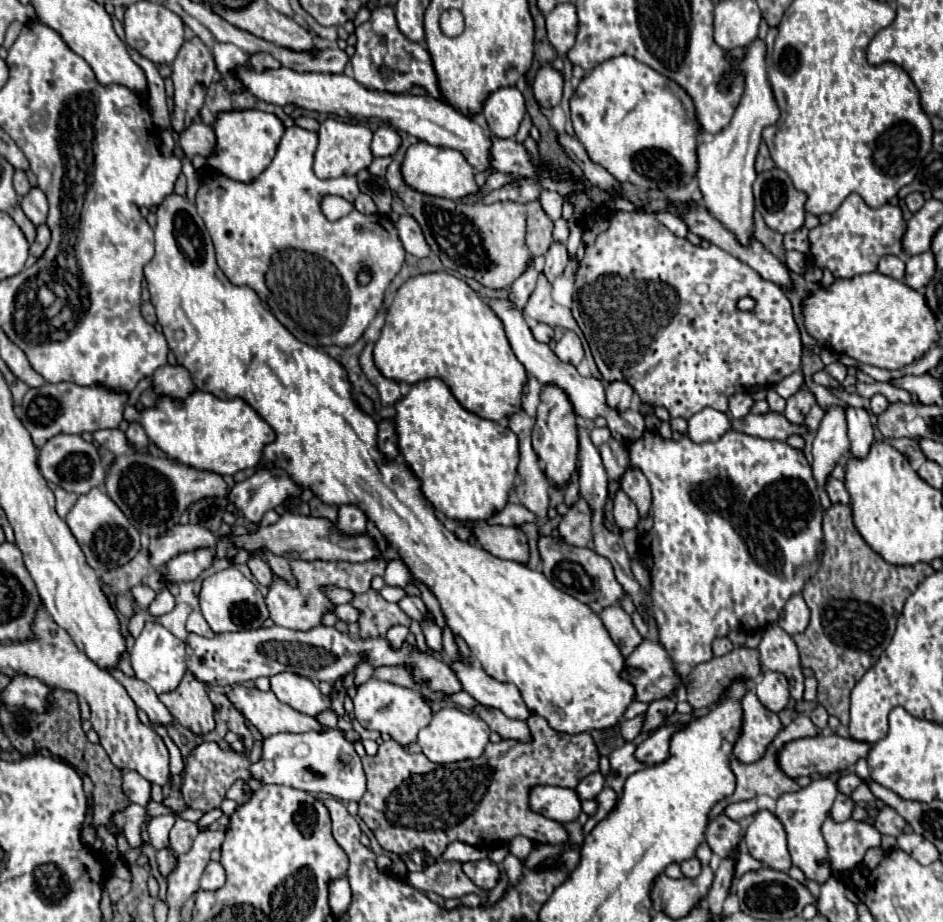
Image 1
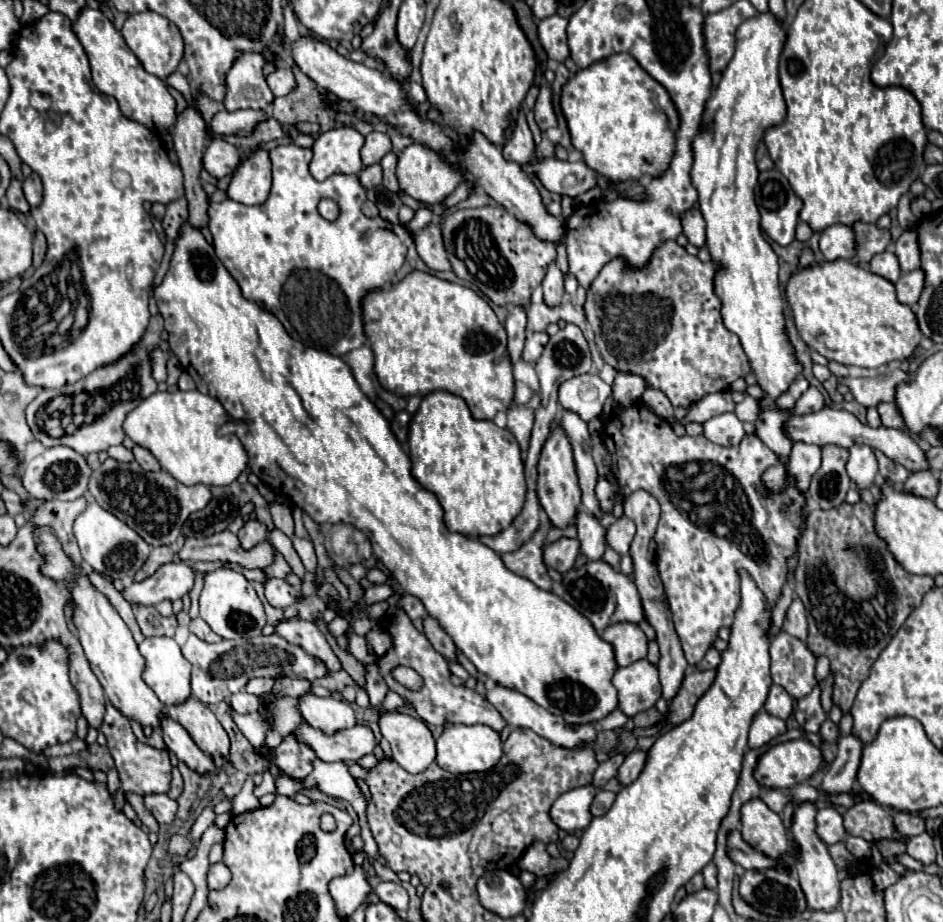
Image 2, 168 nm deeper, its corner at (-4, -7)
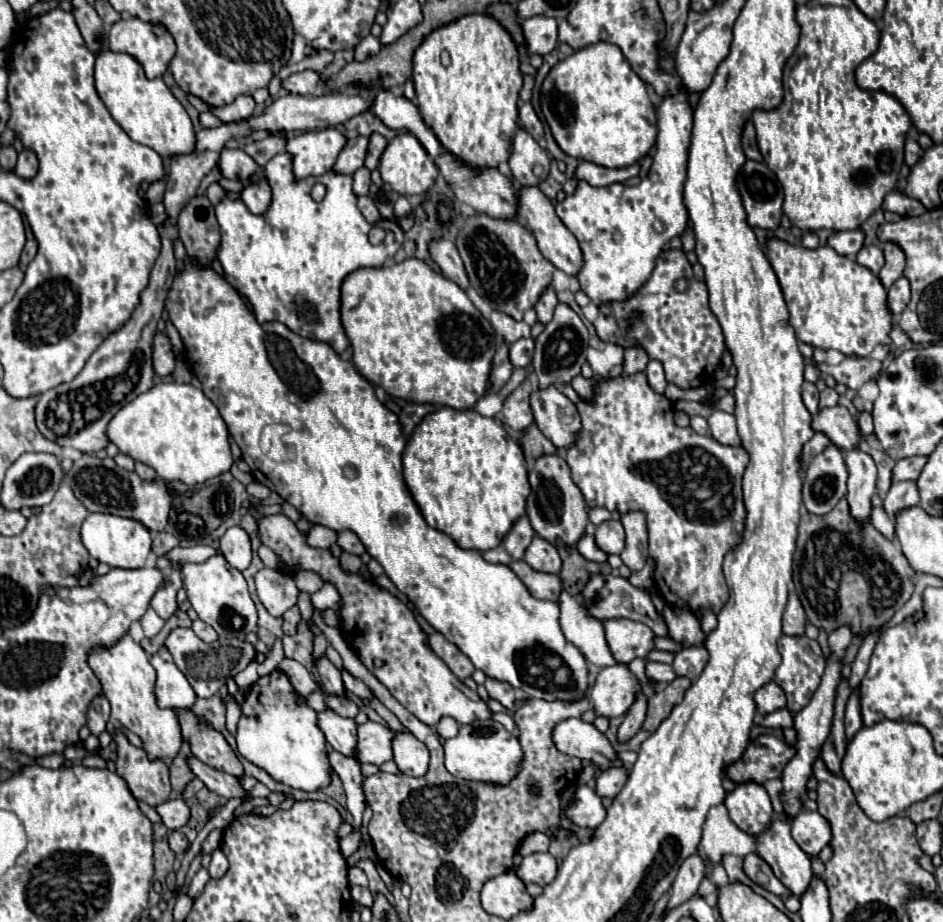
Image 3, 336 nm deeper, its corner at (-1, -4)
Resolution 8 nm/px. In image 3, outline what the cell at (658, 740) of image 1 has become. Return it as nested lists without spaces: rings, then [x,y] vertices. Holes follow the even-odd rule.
[[[623,766],[623,768],[609,768],[605,772],[601,772],[597,776],[597,784],[595,784],[595,792],[601,796],[601,798],[615,798],[617,792],[621,792],[621,788],[625,786],[627,782],[627,774],[629,770]]]

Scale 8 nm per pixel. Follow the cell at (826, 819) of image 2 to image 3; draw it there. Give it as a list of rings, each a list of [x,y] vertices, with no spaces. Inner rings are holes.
[[[803,810],[797,818],[793,818],[793,840],[797,840],[799,848],[807,854],[819,854],[831,840],[829,822],[819,812]]]

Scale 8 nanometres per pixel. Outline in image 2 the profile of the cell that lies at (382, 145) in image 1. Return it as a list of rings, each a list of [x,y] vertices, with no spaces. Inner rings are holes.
[[[368,133],[366,143],[362,147],[362,163],[366,167],[374,165],[374,163],[380,163],[380,159],[388,151],[392,151],[392,141],[386,133]]]

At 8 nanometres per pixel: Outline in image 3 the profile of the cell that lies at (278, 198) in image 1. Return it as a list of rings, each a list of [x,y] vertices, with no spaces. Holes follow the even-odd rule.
[[[281,152],[267,162],[267,182],[273,188],[273,202],[263,216],[251,214],[241,200],[225,198],[215,208],[217,222],[221,228],[221,248],[217,258],[225,270],[225,280],[231,286],[235,286],[235,290],[241,296],[247,298],[259,324],[279,320],[285,326],[289,326],[295,334],[309,340],[323,340],[337,354],[341,354],[349,346],[339,312],[339,290],[343,278],[357,268],[383,266],[401,248],[403,232],[395,222],[385,224],[383,242],[371,244],[367,234],[373,226],[363,218],[363,214],[357,208],[357,196],[351,190],[351,176],[329,172],[319,178],[297,180],[291,172],[291,156],[287,152]],[[315,182],[327,184],[327,196],[321,202],[313,202],[313,198],[309,196]]]

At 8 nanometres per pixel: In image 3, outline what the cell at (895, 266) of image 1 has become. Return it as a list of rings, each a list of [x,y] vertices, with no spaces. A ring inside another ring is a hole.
[[[863,246],[859,252],[857,252],[857,264],[869,268],[871,272],[879,272],[881,266],[885,264],[885,258],[883,258],[883,252],[879,246]]]

